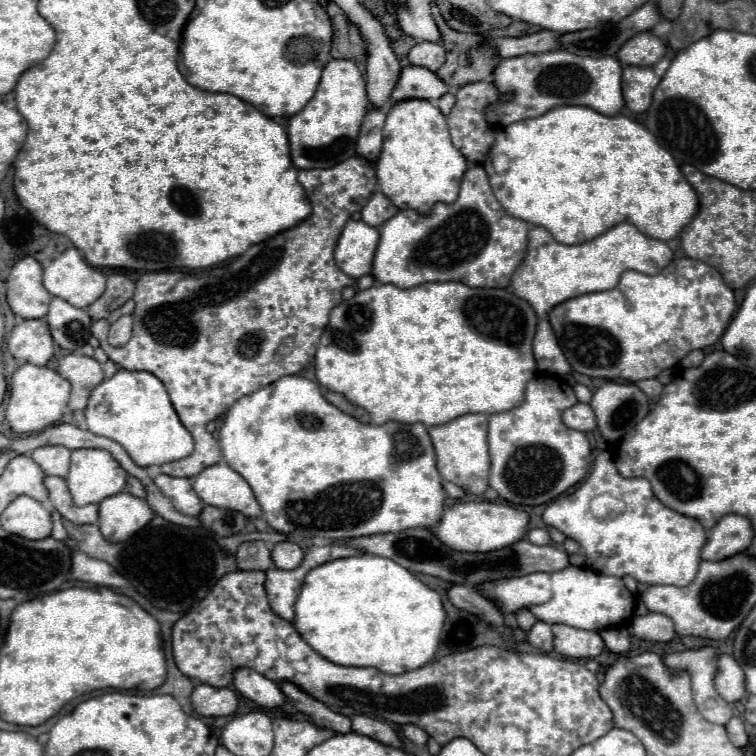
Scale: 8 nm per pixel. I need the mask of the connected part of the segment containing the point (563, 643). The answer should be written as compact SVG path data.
M554 624L554 652L564 658L596 658L604 652L604 640L598 632L578 630L566 624Z

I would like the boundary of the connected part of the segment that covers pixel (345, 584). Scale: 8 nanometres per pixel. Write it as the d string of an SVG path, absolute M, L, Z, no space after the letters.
M374 554L340 558L312 568L294 604L294 628L320 656L340 666L366 666L384 674L404 674L430 662L440 644L444 618L446 612L436 590L422 584L394 560Z

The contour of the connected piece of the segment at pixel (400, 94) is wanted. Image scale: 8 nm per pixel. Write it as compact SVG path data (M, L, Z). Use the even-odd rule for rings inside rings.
M406 66L400 74L400 80L392 92L392 102L402 100L438 100L444 96L450 88L434 74L428 72L428 68L420 66Z

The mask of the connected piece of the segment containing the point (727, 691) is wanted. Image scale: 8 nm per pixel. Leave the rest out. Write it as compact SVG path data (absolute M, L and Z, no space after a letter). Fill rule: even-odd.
M720 654L718 660L718 672L714 676L714 686L716 692L728 700L728 702L736 702L736 700L744 700L744 696L748 694L744 688L744 672L738 666L738 662L734 660L734 656L728 654Z

